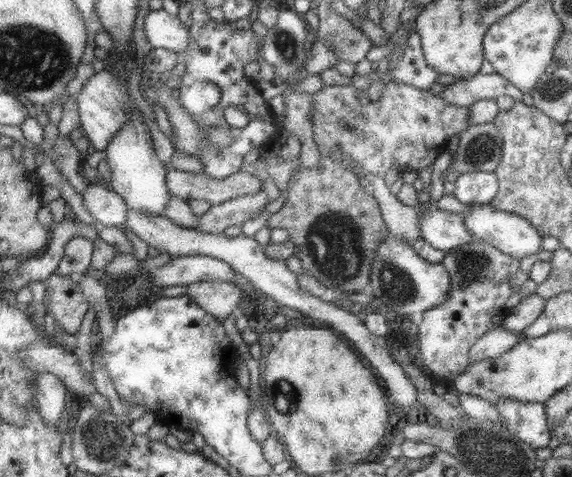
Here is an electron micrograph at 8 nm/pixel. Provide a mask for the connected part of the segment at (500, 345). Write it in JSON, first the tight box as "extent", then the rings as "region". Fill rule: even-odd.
{"extent":[469,327,518,363],"region":[[[491,327],[470,347],[469,363],[480,359],[496,358],[510,350],[518,341],[516,332],[502,327]]]}

